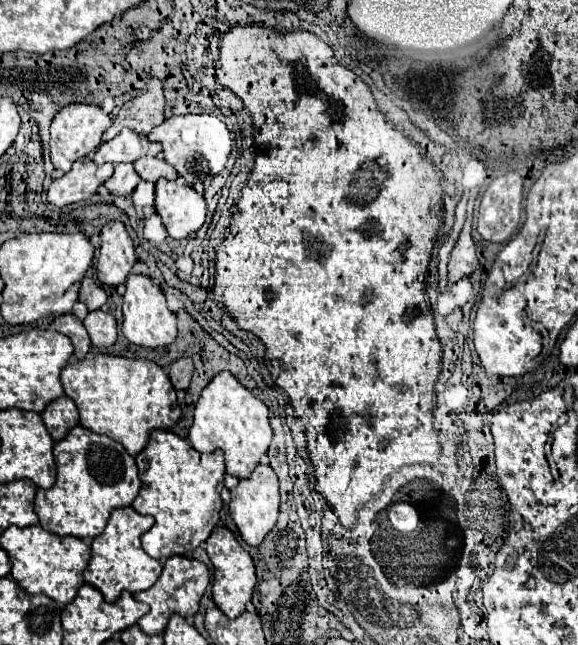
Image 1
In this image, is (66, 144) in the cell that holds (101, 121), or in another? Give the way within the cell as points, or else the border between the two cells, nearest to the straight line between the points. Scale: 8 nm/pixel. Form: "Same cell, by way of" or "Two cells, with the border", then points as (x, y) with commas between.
Same cell, by way of (82, 131)

